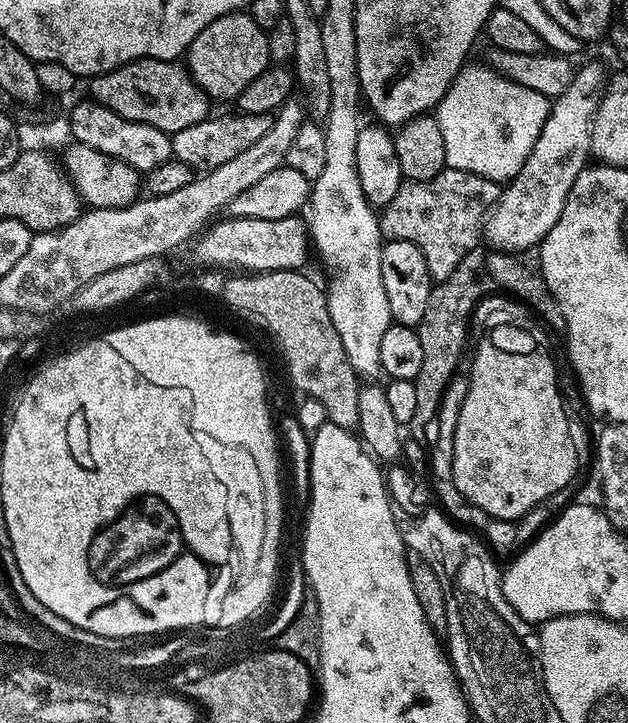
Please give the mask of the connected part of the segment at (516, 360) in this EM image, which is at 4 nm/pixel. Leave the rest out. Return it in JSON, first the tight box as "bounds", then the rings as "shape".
{"bounds":[451,338,581,522],"shape":[[[498,338],[494,342],[482,340],[475,345],[476,357],[468,376],[466,402],[462,402],[462,414],[458,414],[458,426],[454,430],[451,483],[456,484],[467,503],[486,510],[486,514],[499,520],[515,522],[536,503],[577,479],[576,469],[581,463],[569,437],[573,425],[568,421],[568,412],[560,397],[556,360],[530,350],[511,352],[504,342]]]}

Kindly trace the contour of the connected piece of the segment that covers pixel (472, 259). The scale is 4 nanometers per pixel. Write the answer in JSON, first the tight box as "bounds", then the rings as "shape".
{"bounds":[410,250,494,440],"shape":[[[477,250],[466,254],[462,262],[458,262],[458,270],[450,274],[450,278],[439,281],[430,294],[430,302],[426,306],[426,314],[418,325],[422,342],[422,370],[418,370],[416,389],[418,390],[418,406],[414,409],[414,418],[410,425],[412,436],[420,440],[424,436],[424,427],[431,425],[440,409],[442,394],[446,386],[457,375],[460,355],[464,352],[464,343],[470,340],[470,321],[475,313],[476,304],[493,291],[494,285],[488,277],[486,256]]]}

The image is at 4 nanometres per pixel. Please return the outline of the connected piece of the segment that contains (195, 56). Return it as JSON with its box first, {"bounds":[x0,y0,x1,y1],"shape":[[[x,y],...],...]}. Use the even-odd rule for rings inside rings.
{"bounds":[186,11,270,101],"shape":[[[247,11],[231,12],[206,26],[186,53],[186,67],[193,80],[213,101],[235,101],[237,96],[270,66],[268,34]]]}

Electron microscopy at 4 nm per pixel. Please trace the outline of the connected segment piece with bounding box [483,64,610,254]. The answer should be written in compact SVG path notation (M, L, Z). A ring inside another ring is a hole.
M600 64L579 65L570 86L566 86L566 90L562 90L562 94L551 101L548 117L542 126L542 134L538 134L538 142L534 142L534 150L530 150L526 162L522 162L522 170L518 170L516 177L503 185L500 200L485 219L483 235L485 241L488 240L492 244L491 247L520 254L532 246L538 246L554 228L574 186L574 178L578 178L578 174L582 174L582 170L589 167L592 156L592 120L596 117L600 97L603 96L609 79L609 73L604 73Z

